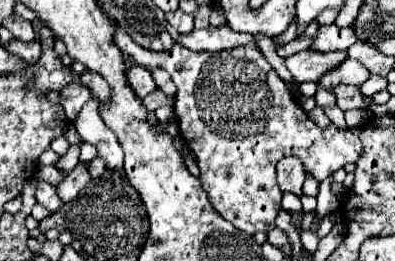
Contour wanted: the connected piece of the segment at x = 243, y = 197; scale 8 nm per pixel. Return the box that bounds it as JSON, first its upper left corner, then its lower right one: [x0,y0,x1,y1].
[114,28,362,234]

